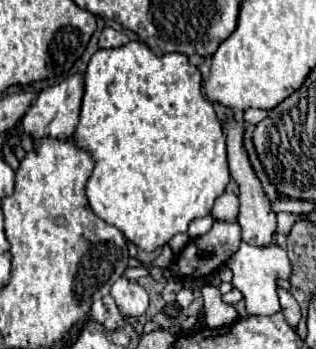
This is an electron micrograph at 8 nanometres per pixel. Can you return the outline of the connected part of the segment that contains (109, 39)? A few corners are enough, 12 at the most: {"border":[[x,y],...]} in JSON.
{"border":[[104,27],[98,45],[112,49],[126,45],[126,33]]}

